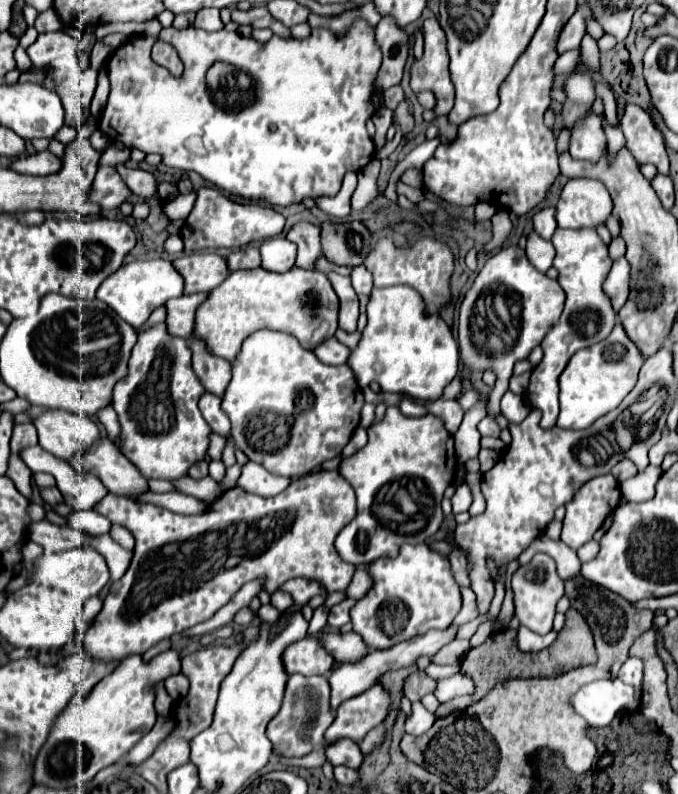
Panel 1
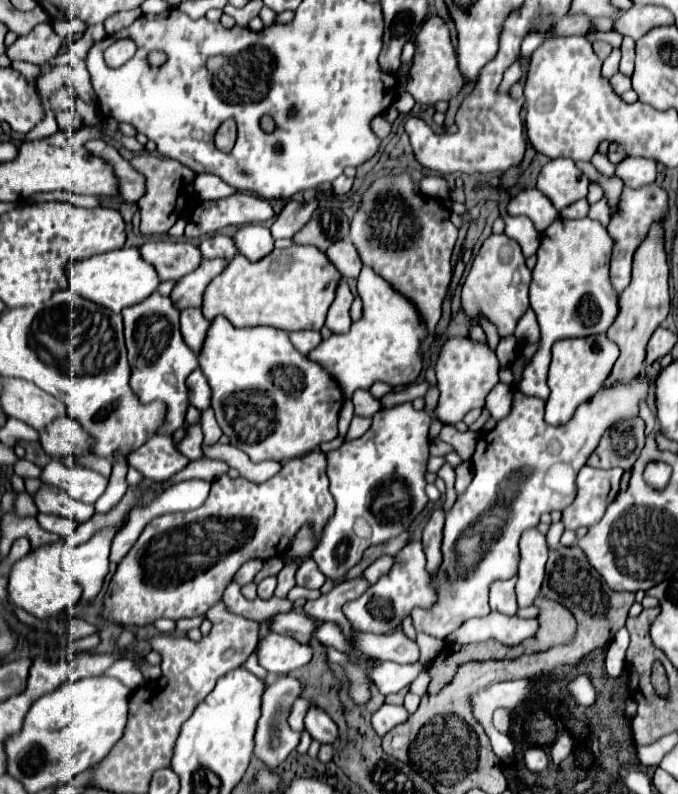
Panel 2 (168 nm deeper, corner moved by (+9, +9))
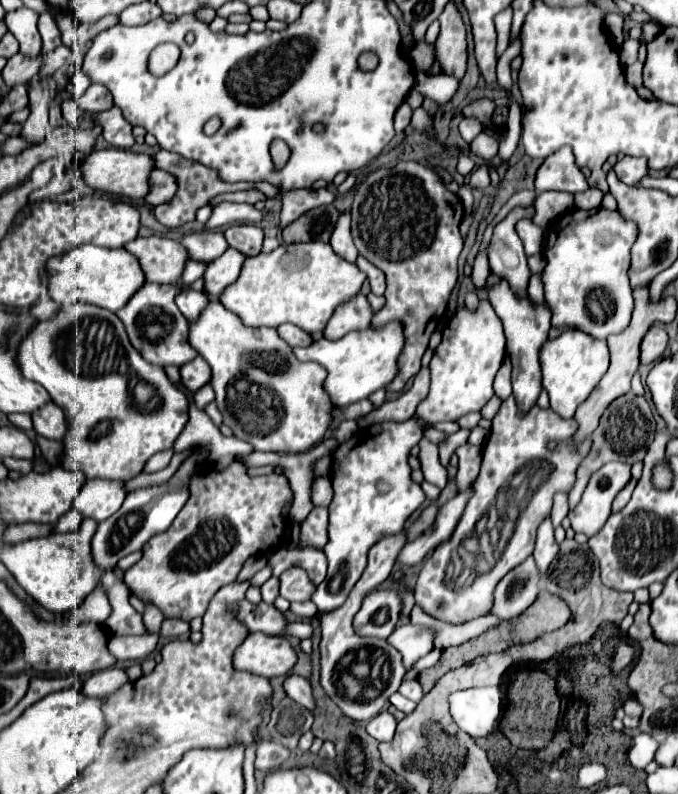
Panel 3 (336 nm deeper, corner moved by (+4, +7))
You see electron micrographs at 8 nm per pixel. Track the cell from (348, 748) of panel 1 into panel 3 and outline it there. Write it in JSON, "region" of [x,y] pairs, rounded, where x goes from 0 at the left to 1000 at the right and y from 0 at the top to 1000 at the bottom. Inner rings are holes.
{"region":[[[425,851],[419,859],[419,869],[425,874],[425,879],[431,879],[434,884],[440,884],[442,889],[454,892],[454,894],[466,894],[466,884],[460,879],[460,864],[451,854],[442,851]]]}

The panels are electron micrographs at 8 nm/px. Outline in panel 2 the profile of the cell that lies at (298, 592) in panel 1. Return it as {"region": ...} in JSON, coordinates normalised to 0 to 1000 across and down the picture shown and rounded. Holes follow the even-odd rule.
{"region":[[[453,703],[444,710],[441,720],[438,720],[438,738],[450,738],[450,741],[468,743],[468,741],[476,738],[476,733],[479,733],[476,720],[471,720],[471,715],[468,715],[468,710],[465,710],[462,703]]]}

